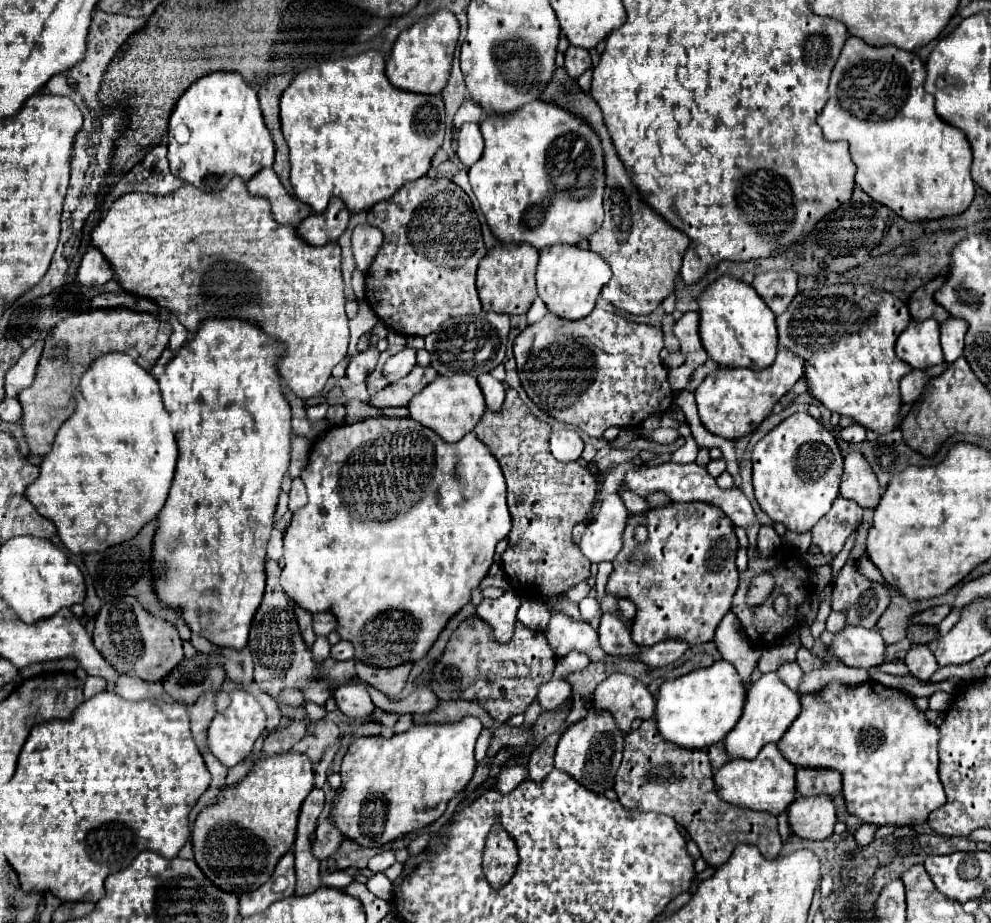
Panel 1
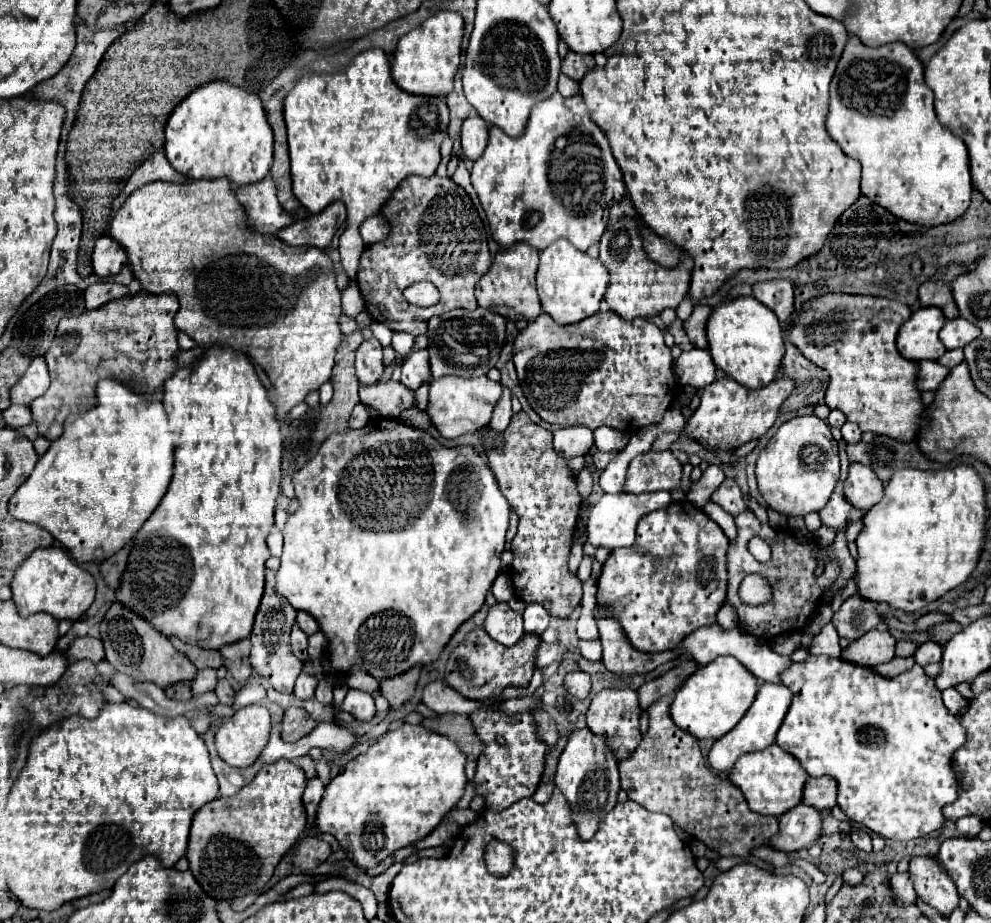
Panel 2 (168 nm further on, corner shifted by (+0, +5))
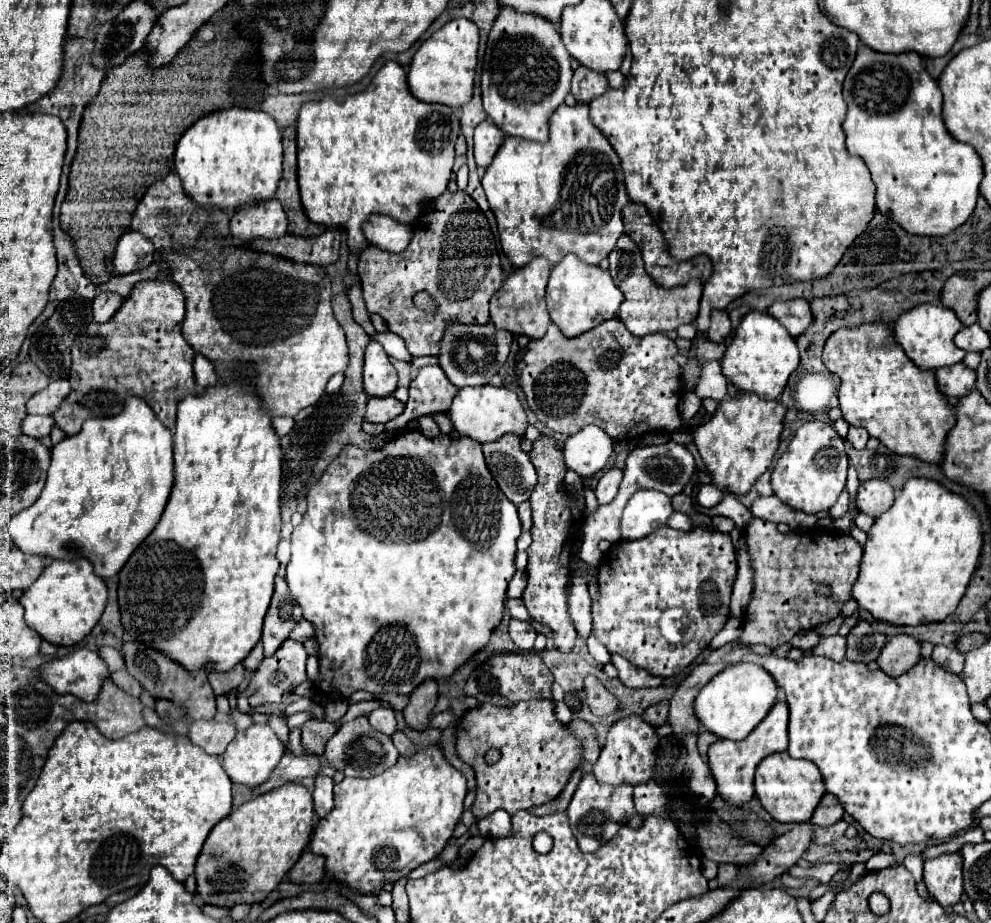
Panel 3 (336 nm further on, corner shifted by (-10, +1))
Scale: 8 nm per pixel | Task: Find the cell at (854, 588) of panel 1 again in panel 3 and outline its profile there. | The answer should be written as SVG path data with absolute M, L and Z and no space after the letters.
M860 620L846 638L848 638L846 658L864 664L876 660L882 646L886 644L886 636L878 634L866 620Z

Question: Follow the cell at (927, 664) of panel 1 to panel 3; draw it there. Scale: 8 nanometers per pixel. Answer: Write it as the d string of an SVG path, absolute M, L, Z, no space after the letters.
M934 646L932 660L944 670L950 670L952 674L960 674L964 664L964 654L958 652L954 646Z

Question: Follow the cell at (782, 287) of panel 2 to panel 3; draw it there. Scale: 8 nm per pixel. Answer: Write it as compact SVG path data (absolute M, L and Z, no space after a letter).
M790 298L790 300L776 300L770 308L768 314L778 318L782 326L796 338L800 336L806 326L812 322L810 314L810 304L804 298Z

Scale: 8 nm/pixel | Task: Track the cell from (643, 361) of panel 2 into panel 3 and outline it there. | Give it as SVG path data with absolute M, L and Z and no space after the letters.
M610 318L604 324L596 326L594 330L588 330L574 338L566 338L556 324L550 324L548 332L542 338L528 342L522 362L516 366L516 376L518 376L518 384L522 386L528 398L530 410L552 432L572 436L584 426L596 424L612 440L618 440L618 442L638 440L644 434L654 430L674 432L682 426L682 420L678 414L678 402L684 394L684 388L680 382L682 370L674 360L676 354L678 354L678 348L674 340L668 338L666 334L656 332L656 334L636 338L626 330L624 322L618 318Z

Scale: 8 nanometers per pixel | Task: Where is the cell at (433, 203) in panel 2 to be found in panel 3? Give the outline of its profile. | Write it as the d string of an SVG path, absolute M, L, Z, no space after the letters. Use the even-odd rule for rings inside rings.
M446 190L438 198L428 200L428 204L424 206L424 212L414 222L414 238L410 240L410 246L404 252L392 254L392 252L380 250L378 246L368 246L360 254L358 270L360 270L360 282L362 282L368 312L380 314L386 320L388 330L404 338L408 352L412 356L426 356L426 354L438 356L440 338L442 338L448 322L486 324L490 320L488 300L502 286L502 280L504 280L500 256L496 250L496 242L494 242L490 224L488 224L484 212L478 208L478 204L470 198L470 194L466 194L462 190L458 190L458 192ZM420 290L430 292L438 300L440 308L436 314L428 314L414 306L412 296Z

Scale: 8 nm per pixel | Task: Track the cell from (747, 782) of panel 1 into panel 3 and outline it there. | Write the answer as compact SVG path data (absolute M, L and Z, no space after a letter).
M788 752L770 754L758 764L754 788L764 810L778 822L808 822L826 792L818 766L810 760L796 760Z

